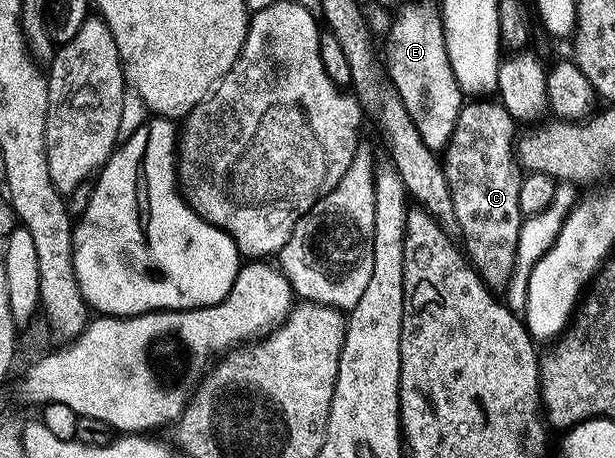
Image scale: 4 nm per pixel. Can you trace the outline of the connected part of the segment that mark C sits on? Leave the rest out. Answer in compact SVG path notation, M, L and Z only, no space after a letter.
M469 100L464 103L455 120L450 140L443 149L443 167L454 204L455 218L461 229L459 238L463 243L464 253L486 286L494 292L501 292L508 286L516 268L516 250L523 221L519 208L519 188L523 174L515 161L515 119L500 101L489 101L493 100Z

